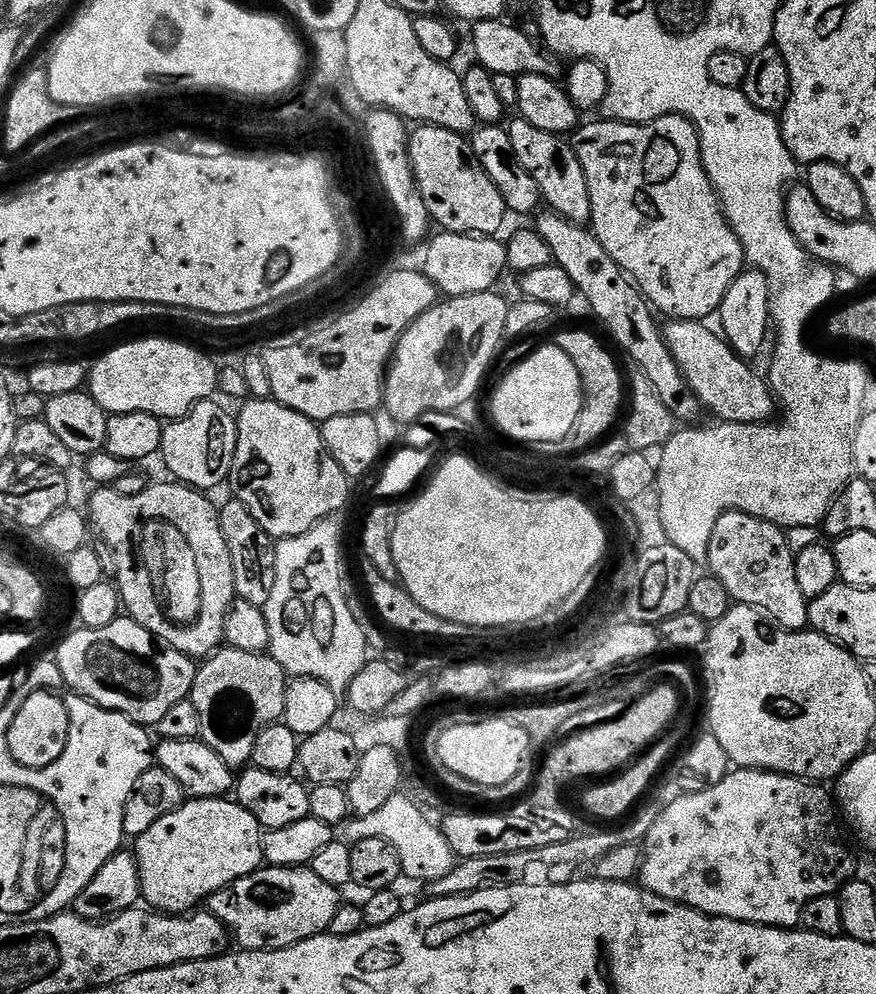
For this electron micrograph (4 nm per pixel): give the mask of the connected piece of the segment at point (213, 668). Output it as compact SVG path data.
M221 647L196 669L190 699L198 710L198 738L233 770L251 765L258 734L284 715L289 683L283 666L271 654Z

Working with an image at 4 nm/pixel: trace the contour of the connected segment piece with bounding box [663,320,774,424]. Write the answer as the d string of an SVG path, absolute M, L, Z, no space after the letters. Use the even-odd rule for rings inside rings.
M672 320L669 325L669 328L663 329L663 334L670 354L682 370L693 396L707 411L709 408L717 416L715 418L717 421L726 424L763 424L773 419L774 397L767 379L763 375L756 376L755 370L748 365L751 363L745 357L739 356L728 345L728 341L724 339L723 335L717 334L715 331L712 333L707 328L709 325L699 320Z

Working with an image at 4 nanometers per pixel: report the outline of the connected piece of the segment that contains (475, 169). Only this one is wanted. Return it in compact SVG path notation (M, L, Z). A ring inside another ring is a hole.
M419 125L409 133L408 153L428 215L441 229L464 235L498 234L508 211L465 135L444 127Z

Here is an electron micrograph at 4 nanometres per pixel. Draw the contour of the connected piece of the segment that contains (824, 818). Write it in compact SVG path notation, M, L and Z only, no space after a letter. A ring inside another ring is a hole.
M736 768L735 770L729 771L726 778L722 778L722 782L718 782L718 786L710 786L710 790L702 790L698 794L680 794L672 800L663 809L662 807L656 813L656 821L654 826L650 826L650 834L644 837L642 841L642 855L640 857L640 871L638 873L639 883L644 887L647 892L653 892L656 896L661 896L667 900L673 900L675 904L684 904L687 908L693 908L698 910L702 914L707 916L717 916L718 918L726 918L727 920L737 920L738 922L746 922L747 924L764 924L768 928L782 928L785 930L792 930L800 924L802 918L802 910L806 910L806 906L810 902L814 902L814 898L822 898L823 896L834 896L839 893L840 889L848 883L849 880L853 879L854 873L852 872L856 868L856 864L852 861L852 856L848 853L846 845L840 841L840 832L836 829L836 816L838 820L838 812L834 807L833 797L830 795L829 789L821 786L819 783L810 780L799 780L796 776L786 776L779 772L761 772L759 768Z

